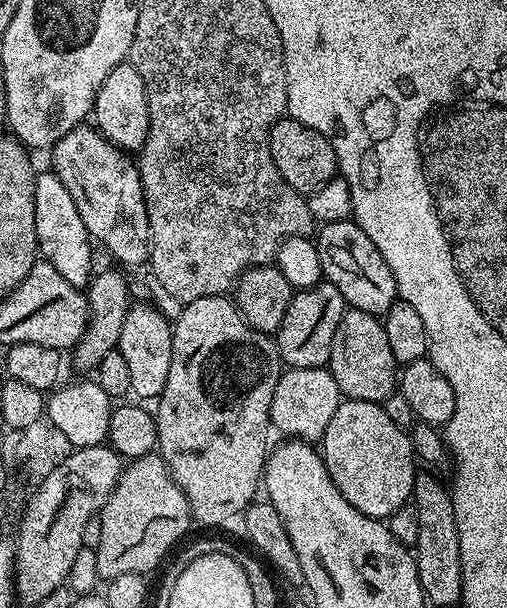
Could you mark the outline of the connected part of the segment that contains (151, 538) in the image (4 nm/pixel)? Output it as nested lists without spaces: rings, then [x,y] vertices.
[[[158,453],[142,455],[130,460],[124,466],[109,501],[103,506],[103,510],[99,512],[97,518],[101,525],[101,541],[94,549],[97,557],[97,573],[100,580],[103,581],[110,581],[113,577],[121,577],[121,573],[137,573],[146,576],[147,571],[153,570],[170,553],[171,546],[190,527],[193,527],[189,501],[183,490],[173,481],[163,456]]]

